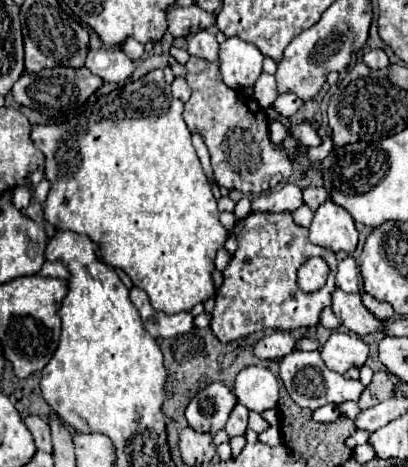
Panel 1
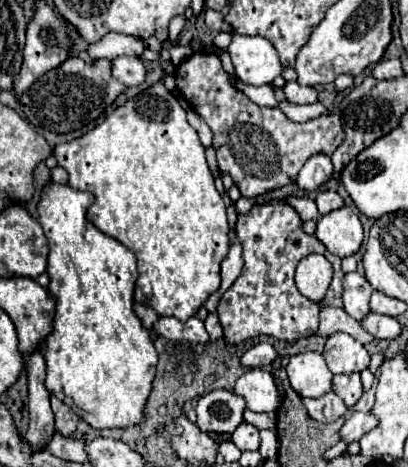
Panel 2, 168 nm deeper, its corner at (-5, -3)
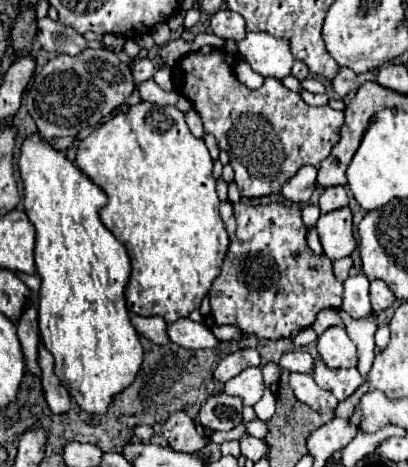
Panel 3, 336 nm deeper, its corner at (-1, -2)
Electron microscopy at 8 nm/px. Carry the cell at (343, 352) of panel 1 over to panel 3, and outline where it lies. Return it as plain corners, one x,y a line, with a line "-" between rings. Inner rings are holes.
331,326
317,340
317,352
331,368
351,368
357,366
355,344
347,336
345,328

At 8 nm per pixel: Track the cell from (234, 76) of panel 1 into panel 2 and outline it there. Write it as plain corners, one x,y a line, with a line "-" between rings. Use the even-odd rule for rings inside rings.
233,35
227,51
235,65
235,75
247,85
271,83
283,69
275,47
263,37

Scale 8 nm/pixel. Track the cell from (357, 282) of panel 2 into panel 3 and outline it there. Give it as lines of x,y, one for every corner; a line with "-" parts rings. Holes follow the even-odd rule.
365,274
349,276
345,280
345,294
343,294
343,310
347,310
353,318
363,318
371,314
371,304
369,304
369,280

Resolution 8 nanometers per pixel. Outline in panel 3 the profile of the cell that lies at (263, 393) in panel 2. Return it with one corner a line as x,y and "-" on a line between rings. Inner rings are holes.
245,368
241,374
231,378
223,386
225,394
239,396
245,406
253,406
255,402
259,402
263,396
263,390
265,390
265,384
261,376
261,368

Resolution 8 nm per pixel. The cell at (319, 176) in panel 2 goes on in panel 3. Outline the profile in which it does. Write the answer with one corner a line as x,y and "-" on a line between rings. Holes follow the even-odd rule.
313,166
299,168
299,172
283,186
283,190
281,190
283,198
293,204
307,202
315,190
315,178
317,178
317,168
313,168

